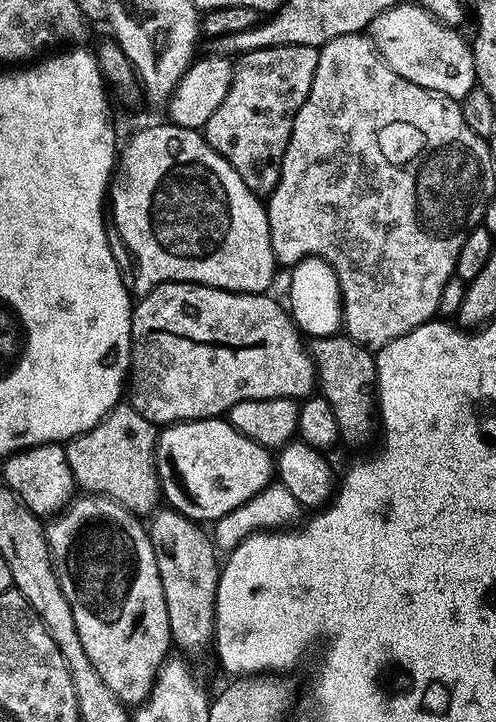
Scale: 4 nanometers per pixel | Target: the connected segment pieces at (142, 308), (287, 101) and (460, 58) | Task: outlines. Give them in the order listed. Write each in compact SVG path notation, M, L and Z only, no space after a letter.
M160 284L143 293L135 301L132 309L132 359L126 379L126 400L151 424L167 426L179 424L185 420L207 420L220 418L238 402L257 400L258 398L304 398L310 389L304 384L296 384L296 371L299 368L312 368L311 355L306 351L306 344L300 341L300 332L296 329L297 321L290 315L283 303L271 300L271 295L258 292L227 292L221 288L208 288L205 284Z
M289 44L243 53L240 64L238 60L235 65L232 85L222 106L204 124L202 135L209 146L230 161L248 188L261 198L276 188L294 118L310 94L319 57L315 48Z
M397 2L382 15L374 18L370 35L380 49L380 55L402 78L414 82L443 96L463 98L470 89L477 87L476 63L467 39L459 36L455 27L441 24L419 3Z

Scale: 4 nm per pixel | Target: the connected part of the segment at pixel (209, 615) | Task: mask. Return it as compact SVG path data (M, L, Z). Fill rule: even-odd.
M167 506L157 507L146 527L158 562L158 578L162 578L173 645L177 649L209 647L216 634L216 591L222 567L221 561L216 561L218 549L213 537L207 536L197 521Z

